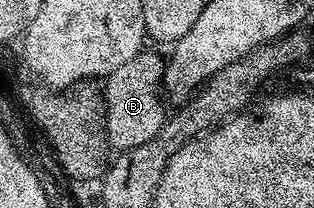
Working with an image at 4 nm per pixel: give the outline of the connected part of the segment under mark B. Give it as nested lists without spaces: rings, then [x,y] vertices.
[[[142,51],[135,55],[133,59],[127,59],[127,63],[123,63],[123,67],[115,67],[115,71],[110,73],[108,77],[103,81],[103,96],[105,99],[105,118],[107,119],[107,131],[109,132],[109,143],[114,150],[128,151],[135,147],[141,146],[142,143],[147,143],[147,139],[155,139],[155,135],[159,135],[159,131],[165,125],[167,120],[167,109],[161,106],[161,97],[163,98],[163,82],[165,79],[165,61],[163,57],[160,57],[157,53],[148,53],[148,51]]]

